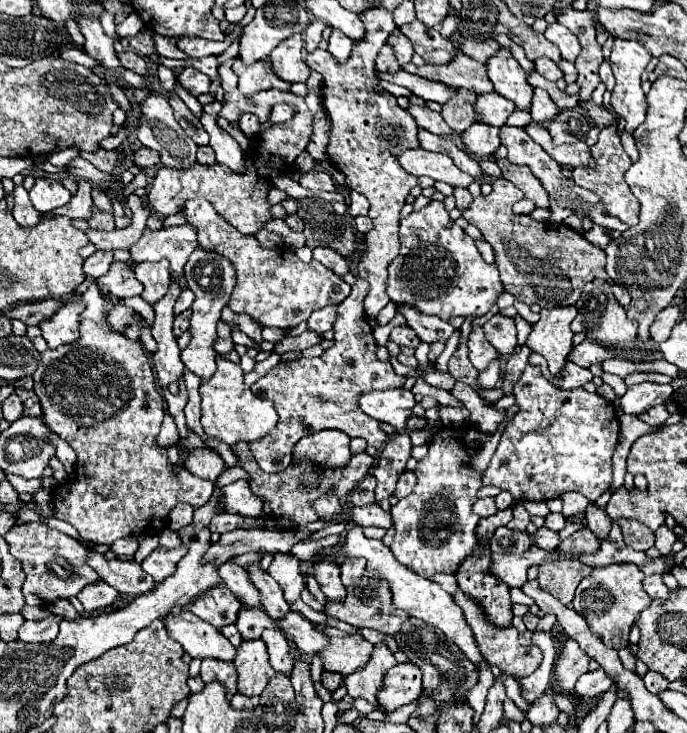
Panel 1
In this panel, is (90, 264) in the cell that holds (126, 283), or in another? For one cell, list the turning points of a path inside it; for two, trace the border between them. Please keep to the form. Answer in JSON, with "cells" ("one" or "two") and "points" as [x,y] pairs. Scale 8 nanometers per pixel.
{"cells":"two","points":[[94,281],[98,279],[98,277],[103,277],[104,275],[106,275],[106,273],[108,273],[109,271],[109,266],[112,266],[113,262]]}

